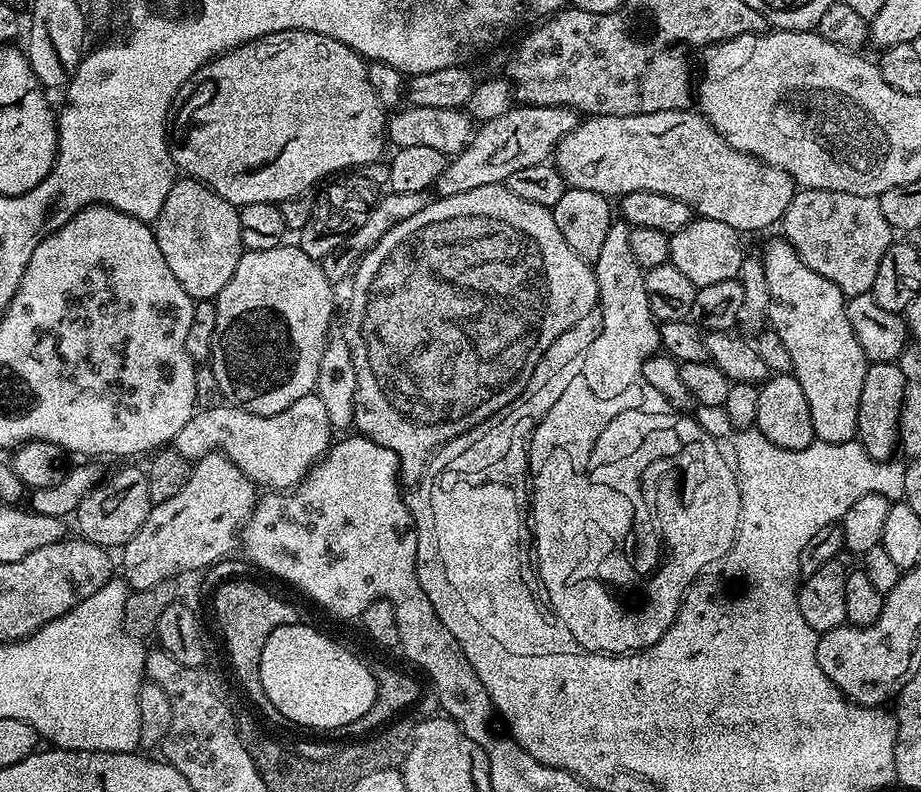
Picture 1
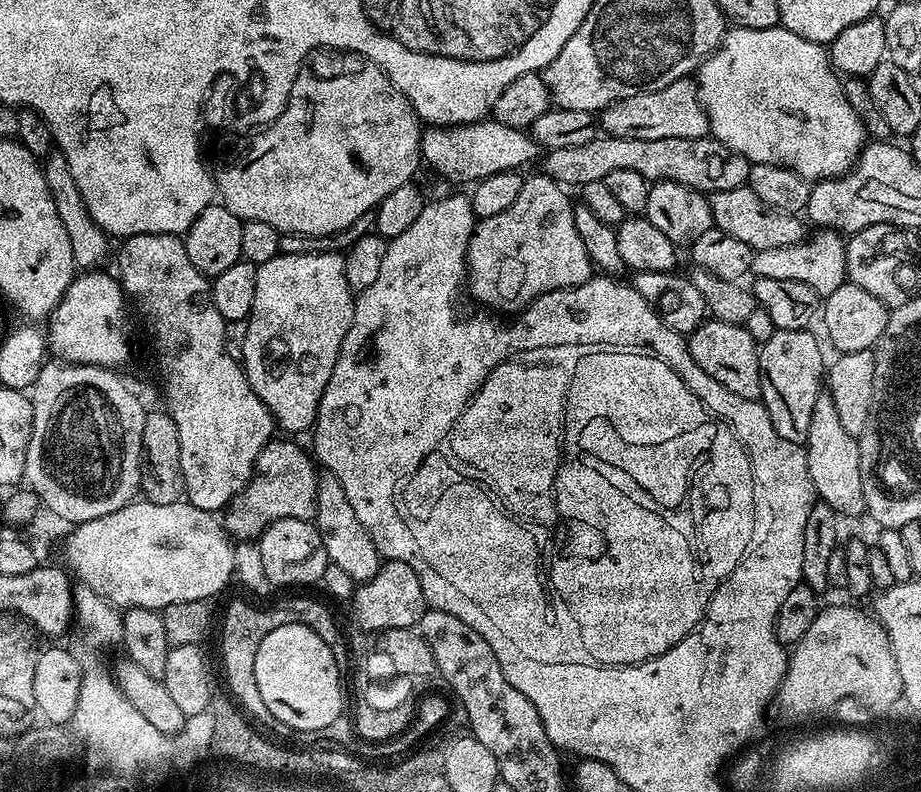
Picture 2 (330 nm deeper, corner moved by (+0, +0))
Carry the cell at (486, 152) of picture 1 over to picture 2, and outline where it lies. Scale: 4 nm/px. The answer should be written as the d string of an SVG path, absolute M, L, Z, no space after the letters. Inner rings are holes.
M692 78L614 102L599 113L598 124L607 135L618 138L702 138L709 135L708 117L704 115L696 81Z

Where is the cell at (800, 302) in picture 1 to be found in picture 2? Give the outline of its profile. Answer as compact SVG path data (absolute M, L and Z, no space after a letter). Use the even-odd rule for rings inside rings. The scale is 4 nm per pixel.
M821 394L814 402L814 412L810 414L810 430L802 447L810 470L812 488L817 497L823 503L830 505L841 517L860 515L863 517L866 509L864 507L864 467L860 461L860 441L857 437L846 434L846 429L842 427L842 422L838 419L838 410L834 410L834 404L827 394Z

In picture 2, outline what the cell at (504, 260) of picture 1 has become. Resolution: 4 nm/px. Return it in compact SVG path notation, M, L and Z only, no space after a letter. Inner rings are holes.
M529 175L518 198L507 210L477 223L472 239L468 242L466 257L466 284L472 287L472 296L480 303L477 305L496 314L516 314L542 294L559 288L573 288L592 279L592 260L586 254L586 246L582 246L582 238L578 238L578 230L574 230L574 204L568 201L564 192L568 193L548 175Z

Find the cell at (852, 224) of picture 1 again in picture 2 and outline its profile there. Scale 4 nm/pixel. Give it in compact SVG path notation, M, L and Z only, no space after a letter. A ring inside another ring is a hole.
M816 230L813 233L813 236L811 233L799 244L756 252L752 257L751 275L782 278L782 282L806 282L806 286L810 286L810 290L814 290L820 298L834 294L834 290L838 290L838 286L848 280L848 250L845 237L831 230Z

